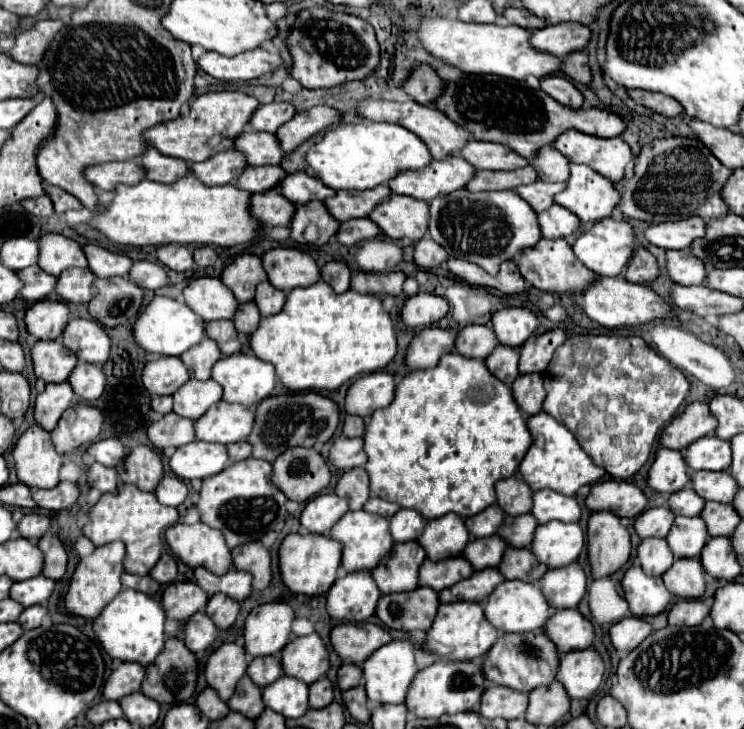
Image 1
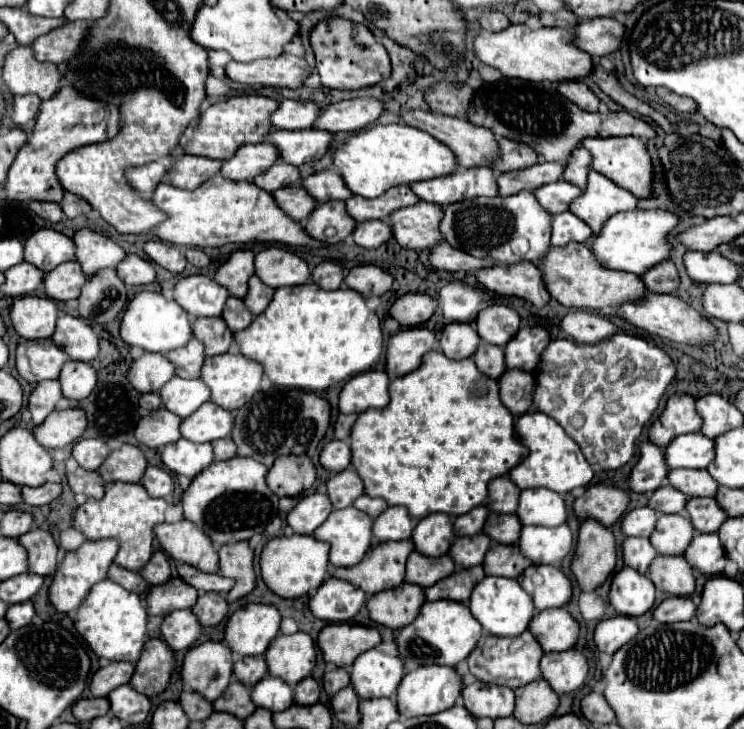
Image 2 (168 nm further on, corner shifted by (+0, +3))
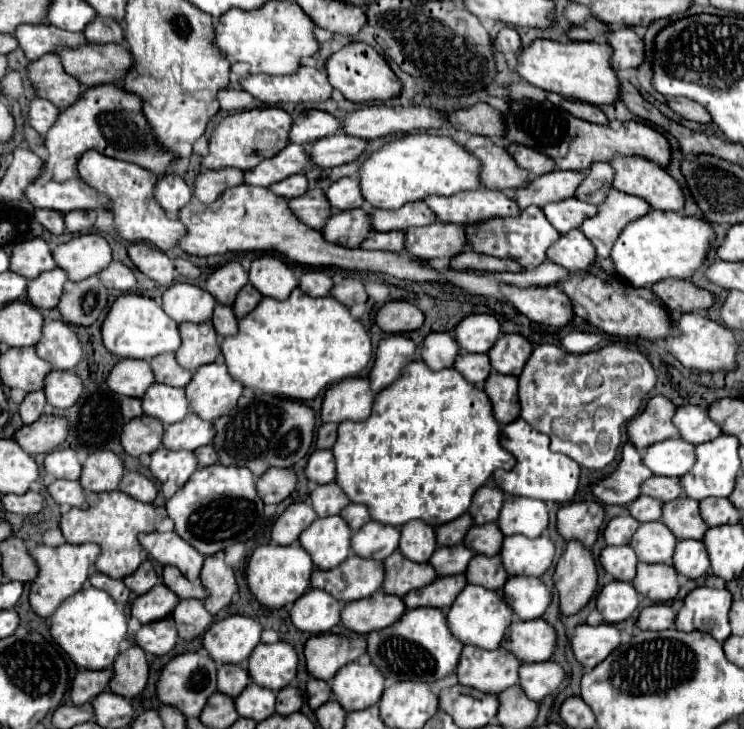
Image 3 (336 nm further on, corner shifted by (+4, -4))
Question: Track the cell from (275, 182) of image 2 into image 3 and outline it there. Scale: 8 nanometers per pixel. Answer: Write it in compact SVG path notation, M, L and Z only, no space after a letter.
M294 174L294 176L288 176L280 182L274 182L268 190L272 190L274 194L282 196L282 198L296 198L296 196L302 196L306 192L306 176L304 174Z

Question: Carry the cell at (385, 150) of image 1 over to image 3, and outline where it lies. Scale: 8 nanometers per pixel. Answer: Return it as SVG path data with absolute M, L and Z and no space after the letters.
M404 134L386 142L380 150L372 152L358 170L360 190L366 202L374 208L396 210L406 202L424 200L430 194L452 196L462 190L478 188L480 162L468 154L456 140L434 134Z

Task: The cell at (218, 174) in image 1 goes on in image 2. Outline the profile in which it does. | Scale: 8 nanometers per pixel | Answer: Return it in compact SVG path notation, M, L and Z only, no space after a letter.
M272 143L242 145L232 159L224 161L220 173L234 181L252 181L254 177L262 175L270 165L278 163L278 157L280 153Z

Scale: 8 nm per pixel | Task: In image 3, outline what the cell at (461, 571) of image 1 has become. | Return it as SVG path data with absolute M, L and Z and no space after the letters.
M398 550L384 560L384 566L386 566L386 580L382 590L394 596L404 596L410 590L424 588L438 578L436 570L428 562L426 564L412 562L404 558Z

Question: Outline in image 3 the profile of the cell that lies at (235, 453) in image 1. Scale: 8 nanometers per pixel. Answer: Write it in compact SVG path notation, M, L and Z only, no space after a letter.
M212 444L198 448L198 450L196 450L196 456L198 456L200 466L210 466L210 464L216 464L216 462L218 462L218 452L214 450Z

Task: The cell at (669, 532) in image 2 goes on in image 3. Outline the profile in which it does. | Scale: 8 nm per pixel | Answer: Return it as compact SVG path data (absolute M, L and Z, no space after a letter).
M646 522L636 530L630 546L642 562L672 562L676 538L664 522Z

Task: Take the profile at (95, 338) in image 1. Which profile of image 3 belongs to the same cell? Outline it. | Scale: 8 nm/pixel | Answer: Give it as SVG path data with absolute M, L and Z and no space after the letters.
M54 320L44 324L42 332L40 342L34 346L36 352L58 370L74 370L84 356L84 348L70 324Z

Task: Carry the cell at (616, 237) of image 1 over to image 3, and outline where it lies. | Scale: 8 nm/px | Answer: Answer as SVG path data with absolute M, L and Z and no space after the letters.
M650 210L646 216L630 222L616 238L610 260L618 276L626 278L632 286L652 286L664 278L690 280L692 272L698 270L706 258L706 250L714 240L710 222L684 216L682 212Z

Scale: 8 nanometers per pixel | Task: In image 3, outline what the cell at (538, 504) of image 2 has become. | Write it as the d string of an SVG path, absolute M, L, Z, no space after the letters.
M506 496L498 526L504 536L524 534L528 538L538 538L548 528L548 508L542 500Z

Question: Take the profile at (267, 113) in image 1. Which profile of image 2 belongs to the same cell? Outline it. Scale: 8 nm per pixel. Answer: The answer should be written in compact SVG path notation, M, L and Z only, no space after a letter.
M284 99L278 111L272 115L272 125L276 129L310 129L320 115L320 107L312 101Z

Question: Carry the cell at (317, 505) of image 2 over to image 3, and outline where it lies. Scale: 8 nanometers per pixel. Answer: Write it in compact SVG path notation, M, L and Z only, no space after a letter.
M296 502L290 504L284 514L274 522L272 528L272 540L276 544L294 544L298 540L298 536L318 518L318 514L314 514L314 508L310 504L304 502Z

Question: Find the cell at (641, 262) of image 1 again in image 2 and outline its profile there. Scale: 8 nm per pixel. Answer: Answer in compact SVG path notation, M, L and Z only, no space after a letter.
M672 261L658 263L646 271L646 275L642 275L642 281L650 293L676 293L680 287L680 277Z

